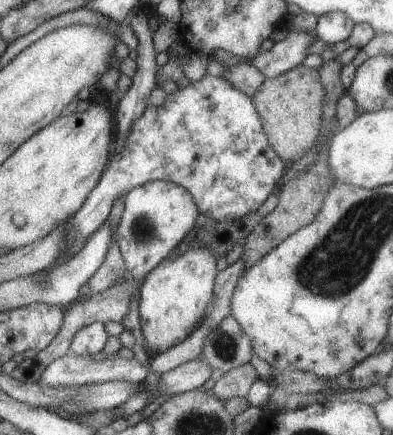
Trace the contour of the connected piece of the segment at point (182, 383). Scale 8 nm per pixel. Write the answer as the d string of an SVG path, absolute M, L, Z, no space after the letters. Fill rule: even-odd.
M198 358L165 372L161 375L160 396L200 388L210 378L213 369L213 366L204 358Z

